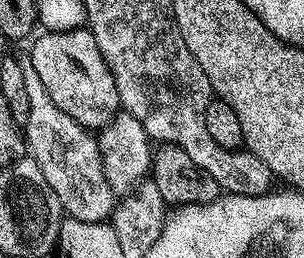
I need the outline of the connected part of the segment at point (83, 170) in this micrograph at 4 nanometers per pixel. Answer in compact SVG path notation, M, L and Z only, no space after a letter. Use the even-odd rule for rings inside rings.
M20 57L19 63L29 96L29 120L25 127L25 146L29 157L35 161L37 168L41 168L45 180L49 180L49 188L57 192L57 200L61 200L68 219L75 222L107 222L117 205L117 195L109 188L109 180L105 180L98 137L86 126L79 126L77 120L65 116L65 112L49 100L49 92L45 92L45 84L41 84L33 69L31 57Z

